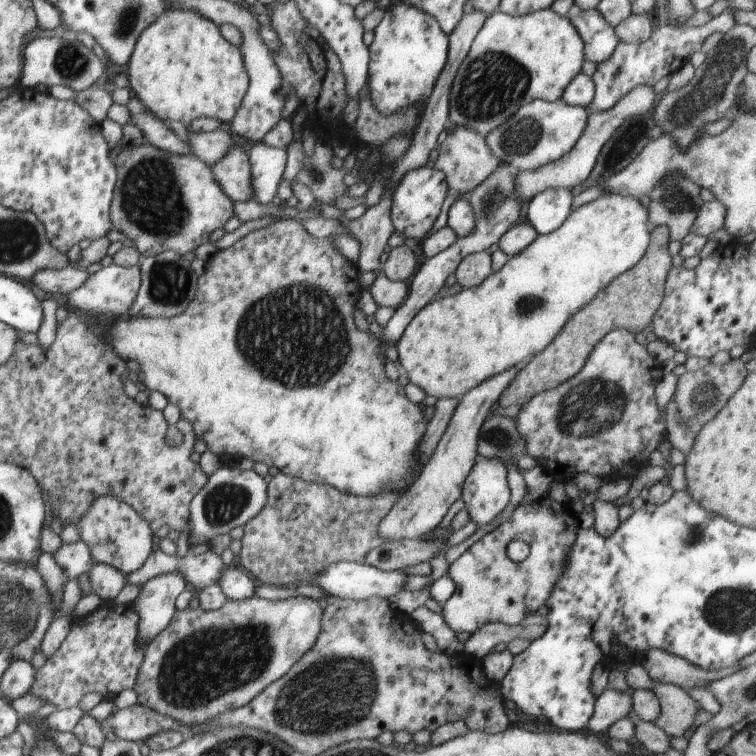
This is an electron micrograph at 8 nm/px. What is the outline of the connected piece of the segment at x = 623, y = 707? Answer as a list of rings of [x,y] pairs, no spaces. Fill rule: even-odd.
[[[606,689],[595,702],[594,714],[588,721],[587,730],[594,734],[606,732],[616,720],[632,713],[631,690]]]

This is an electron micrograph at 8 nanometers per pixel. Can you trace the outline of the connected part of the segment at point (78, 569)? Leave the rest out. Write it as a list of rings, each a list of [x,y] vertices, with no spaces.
[[[82,540],[70,544],[62,543],[62,548],[58,550],[58,554],[54,554],[53,559],[64,570],[68,581],[88,574],[92,564],[95,564],[88,546]]]

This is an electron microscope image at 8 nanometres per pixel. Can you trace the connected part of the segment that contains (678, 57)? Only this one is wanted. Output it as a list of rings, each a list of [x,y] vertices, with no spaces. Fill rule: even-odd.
[[[726,8],[720,15],[702,26],[691,28],[672,25],[657,26],[650,38],[644,42],[638,44],[618,44],[614,54],[606,62],[600,62],[592,75],[595,94],[592,102],[587,106],[588,114],[610,110],[612,106],[616,106],[616,102],[620,98],[624,98],[636,86],[648,84],[648,86],[653,87],[658,80],[662,80],[662,78],[666,78],[666,76],[670,76],[670,74],[680,70],[680,66],[685,64],[687,59],[690,58],[690,54],[701,50],[702,44],[704,44],[704,40],[708,36],[714,33],[723,35],[736,25],[732,10],[736,10],[736,8]]]

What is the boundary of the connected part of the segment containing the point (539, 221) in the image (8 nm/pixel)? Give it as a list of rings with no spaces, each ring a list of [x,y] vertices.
[[[571,189],[542,190],[529,202],[526,216],[539,235],[550,234],[571,215],[573,200]]]

